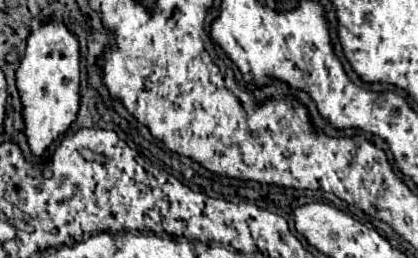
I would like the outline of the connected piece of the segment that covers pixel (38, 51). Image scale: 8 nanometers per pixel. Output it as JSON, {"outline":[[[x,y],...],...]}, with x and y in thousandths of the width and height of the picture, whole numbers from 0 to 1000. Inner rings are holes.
{"outline":[[[105,74],[100,97],[67,136],[62,205],[38,275],[38,329],[57,407],[53,446],[72,578],[81,601],[100,601],[110,570],[177,477],[191,415],[191,174],[187,143],[144,74]]]}

